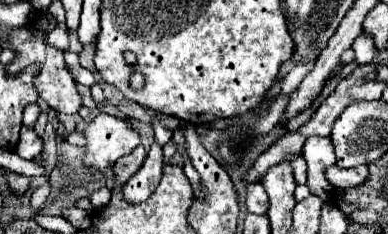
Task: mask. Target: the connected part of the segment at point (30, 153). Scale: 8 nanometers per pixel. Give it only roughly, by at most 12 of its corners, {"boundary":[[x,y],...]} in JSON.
{"boundary":[[22,125],[16,153],[36,159],[42,153],[40,135]]}

